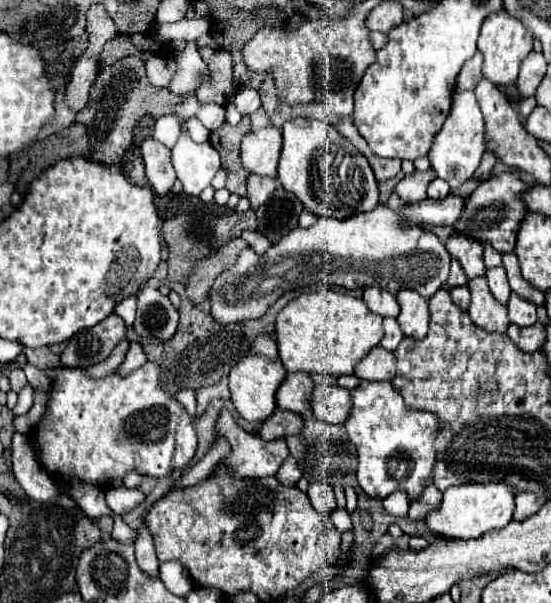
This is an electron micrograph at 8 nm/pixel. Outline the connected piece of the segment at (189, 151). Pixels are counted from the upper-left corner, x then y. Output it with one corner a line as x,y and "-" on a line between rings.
185,132
179,134
179,140
171,150
171,156
177,178
181,180
183,190
189,196
199,196
221,168
219,152
209,142
193,142

